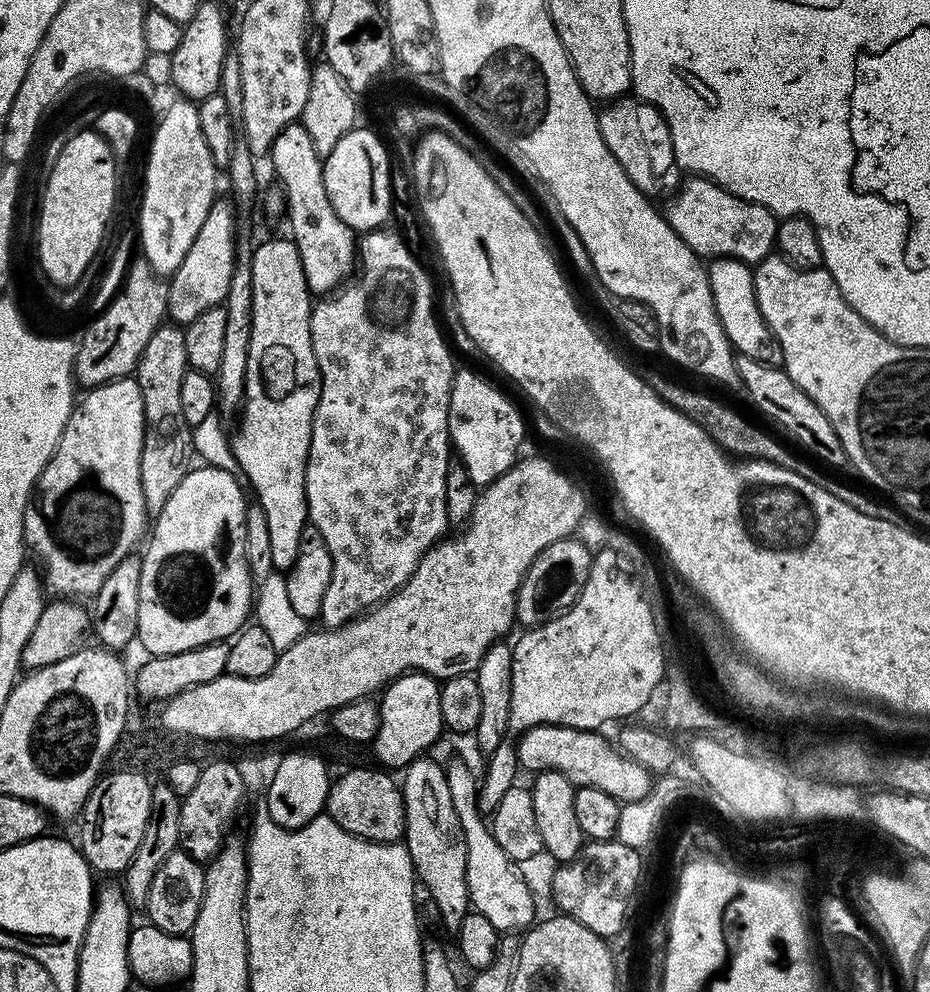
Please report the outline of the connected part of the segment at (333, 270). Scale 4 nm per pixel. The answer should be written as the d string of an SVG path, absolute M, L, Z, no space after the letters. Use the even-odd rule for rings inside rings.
M300 122L288 124L282 134L274 138L270 149L271 160L272 168L280 179L278 184L284 194L286 217L292 227L291 235L295 239L296 249L302 258L308 291L313 294L331 294L345 283L346 278L353 275L352 263L355 265L358 260L357 237L354 229L346 226L346 222L334 214L334 206L330 206L330 198L326 198L322 158Z

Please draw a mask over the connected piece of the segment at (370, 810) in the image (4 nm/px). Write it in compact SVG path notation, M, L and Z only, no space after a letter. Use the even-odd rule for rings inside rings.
M352 768L342 773L337 780L335 777L328 786L326 815L334 818L342 830L358 838L375 844L395 844L404 839L404 793L401 785L388 777L391 775L387 771L376 768Z

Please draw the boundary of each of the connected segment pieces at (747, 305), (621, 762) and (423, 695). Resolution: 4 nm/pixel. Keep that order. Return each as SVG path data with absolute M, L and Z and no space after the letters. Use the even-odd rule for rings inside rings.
M716 258L707 265L706 271L716 313L722 322L722 330L733 349L739 355L754 358L754 362L762 362L771 368L781 367L784 362L782 346L778 346L770 326L766 326L762 318L762 310L758 310L752 277L753 269L740 260Z
M539 724L519 737L519 767L529 768L529 773L532 774L557 772L571 784L581 788L594 786L598 790L606 790L606 794L621 802L642 799L652 789L653 777L642 765L617 750L613 741L611 744L606 737L600 735L604 734L596 730L563 728L560 724Z
M405 672L397 676L391 684L383 689L378 700L380 706L380 729L372 741L371 751L376 751L379 763L385 769L403 770L415 760L421 759L424 752L445 731L442 722L442 702L440 701L440 684L436 677L427 676L425 672Z

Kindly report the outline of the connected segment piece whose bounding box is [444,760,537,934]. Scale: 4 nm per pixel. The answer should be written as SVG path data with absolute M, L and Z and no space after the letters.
M464 760L447 761L444 773L446 786L450 786L450 798L454 802L454 814L458 814L466 838L466 882L471 907L481 912L501 934L527 929L537 919L536 900L532 897L531 886L516 869L519 868L517 861L511 860L506 850L498 846L491 827L480 821L482 813L478 806L480 785L477 773L472 773L471 766Z

